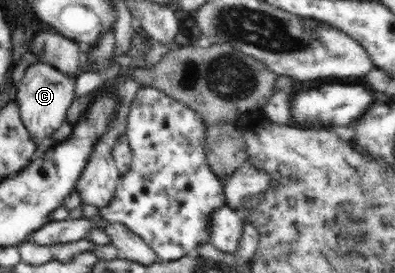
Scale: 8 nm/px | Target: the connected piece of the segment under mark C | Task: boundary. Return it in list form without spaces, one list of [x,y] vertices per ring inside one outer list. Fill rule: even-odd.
[[[38,62],[29,65],[21,82],[17,86],[17,104],[20,118],[34,138],[36,146],[43,146],[46,142],[51,142],[45,150],[52,148],[57,141],[52,140],[51,136],[61,128],[66,122],[67,111],[75,99],[76,76],[67,76],[58,72],[55,67],[49,63]]]

